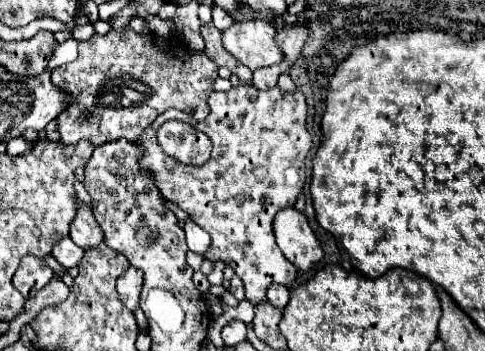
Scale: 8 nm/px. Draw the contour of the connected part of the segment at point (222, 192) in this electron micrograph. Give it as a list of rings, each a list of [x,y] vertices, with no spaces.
[[[248,84],[236,86],[230,92],[212,92],[208,98],[210,114],[206,120],[196,122],[194,126],[202,130],[214,144],[212,156],[202,166],[186,166],[180,160],[168,156],[158,148],[156,132],[166,120],[180,120],[188,122],[188,114],[180,110],[166,110],[160,114],[154,124],[146,130],[144,138],[138,140],[138,144],[146,150],[140,164],[148,170],[152,170],[156,178],[156,186],[160,186],[160,192],[166,200],[178,204],[182,210],[186,210],[192,220],[202,226],[212,236],[212,246],[206,252],[208,260],[222,260],[226,266],[234,268],[234,272],[242,278],[246,298],[252,304],[258,304],[266,300],[266,288],[270,284],[292,284],[294,274],[298,274],[296,266],[284,258],[282,250],[274,242],[272,234],[272,220],[278,210],[286,206],[294,206],[298,194],[304,186],[304,160],[312,148],[312,136],[306,130],[306,118],[308,118],[308,106],[306,98],[300,90],[292,94],[284,94],[278,88],[272,90],[256,90]]]

